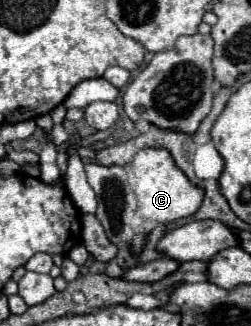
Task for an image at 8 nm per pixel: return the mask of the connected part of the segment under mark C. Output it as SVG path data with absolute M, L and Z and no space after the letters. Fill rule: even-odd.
M142 149L134 155L132 163L126 169L132 191L138 199L138 213L144 219L156 223L170 223L190 217L198 211L204 191L188 181L188 177L174 165L174 159L166 149Z

